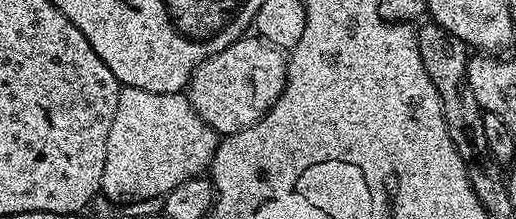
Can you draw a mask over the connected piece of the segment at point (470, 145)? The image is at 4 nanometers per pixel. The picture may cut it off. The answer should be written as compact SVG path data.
M426 24L426 29L416 30L419 43L419 59L423 59L423 71L431 79L435 91L441 100L443 115L447 123L447 131L451 135L451 143L459 151L459 155L466 159L477 157L486 152L483 123L483 110L477 105L473 92L465 83L465 72L469 66L471 50L458 37L453 37L435 24Z

